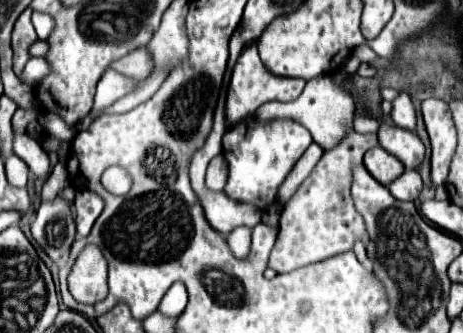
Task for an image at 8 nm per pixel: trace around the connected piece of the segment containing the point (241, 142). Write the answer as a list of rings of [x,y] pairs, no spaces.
[[[247,118],[239,126],[227,130],[223,136],[223,154],[229,162],[229,180],[225,192],[239,202],[257,206],[259,210],[269,208],[269,204],[275,202],[279,186],[311,142],[313,138],[309,130],[293,120],[259,124],[255,118]]]

